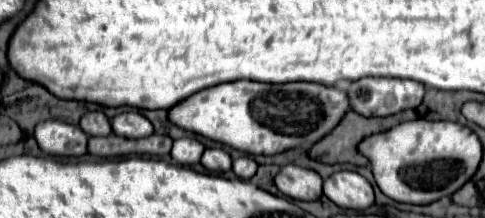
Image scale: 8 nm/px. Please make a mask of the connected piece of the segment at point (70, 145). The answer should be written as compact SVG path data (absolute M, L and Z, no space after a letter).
M60 120L40 122L34 130L34 138L42 152L50 156L82 156L88 146L88 136L78 126Z

